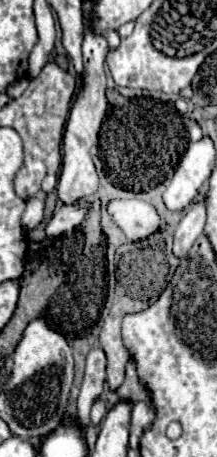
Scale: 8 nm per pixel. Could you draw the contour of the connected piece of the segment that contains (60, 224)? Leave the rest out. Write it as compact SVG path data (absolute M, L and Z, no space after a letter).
M89 200L87 202L79 202L79 206L63 206L61 204L59 212L51 218L51 222L45 228L47 238L57 238L61 234L71 232L83 220L87 208L89 208Z

